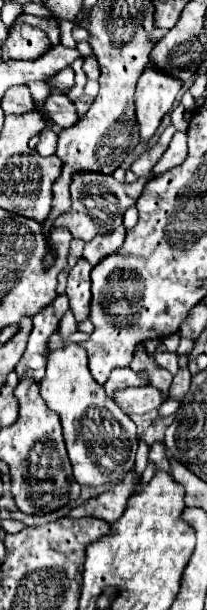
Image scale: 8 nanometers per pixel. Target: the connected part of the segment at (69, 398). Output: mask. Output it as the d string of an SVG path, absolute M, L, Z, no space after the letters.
M67 310L57 328L65 340L63 348L47 354L45 378L41 380L41 396L45 404L55 410L63 424L63 438L69 460L73 464L73 476L79 484L101 486L105 482L121 480L135 466L137 452L137 428L133 420L119 410L119 406L105 394L105 388L97 384L87 368L87 352L67 338L77 332L77 320Z

